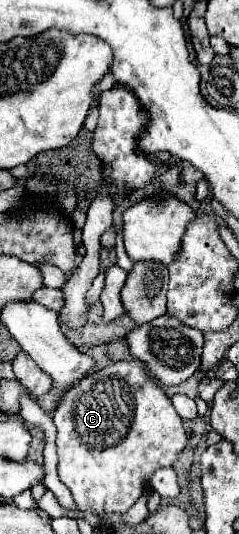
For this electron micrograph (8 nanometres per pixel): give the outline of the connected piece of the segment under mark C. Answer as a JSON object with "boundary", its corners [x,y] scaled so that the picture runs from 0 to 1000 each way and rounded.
{"boundary":[[[494,676],[335,710],[234,762],[226,796],[243,803],[243,893],[301,919],[326,953],[393,964],[527,961],[603,923],[628,890],[661,875],[720,875],[778,833],[762,785],[736,777],[711,743],[653,721],[586,676]]]}

